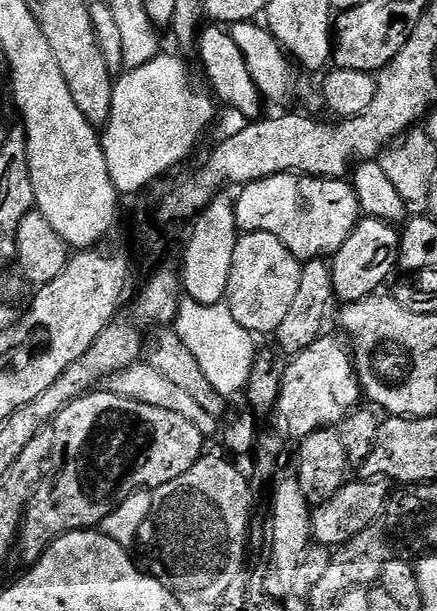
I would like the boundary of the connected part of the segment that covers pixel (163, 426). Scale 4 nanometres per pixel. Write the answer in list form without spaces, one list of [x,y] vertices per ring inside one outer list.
[[[109,392],[98,393],[91,393],[81,403],[82,419],[78,423],[74,423],[74,420],[67,421],[66,432],[72,444],[67,445],[66,461],[70,464],[62,469],[62,478],[59,478],[57,488],[50,491],[35,489],[26,503],[16,543],[17,549],[22,549],[22,558],[26,564],[37,562],[44,551],[60,536],[77,530],[101,527],[115,506],[134,490],[153,491],[168,484],[168,480],[184,476],[184,472],[188,472],[188,468],[192,468],[192,464],[196,464],[198,459],[203,457],[203,431],[188,420],[177,417],[167,410],[152,408],[152,404],[128,400]]]

